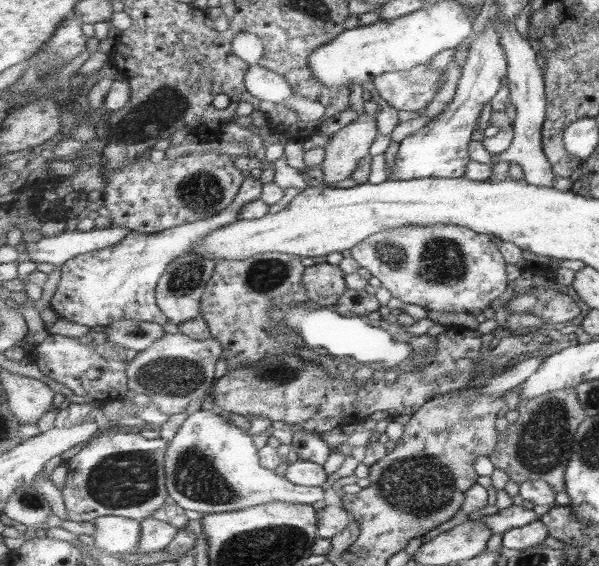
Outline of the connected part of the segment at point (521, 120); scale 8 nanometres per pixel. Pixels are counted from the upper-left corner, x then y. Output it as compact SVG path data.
M513 22L499 24L499 41L509 61L507 79L510 89L510 103L516 110L516 117L511 125L515 131L515 139L511 148L505 153L495 156L494 163L514 162L523 169L525 179L536 186L553 187L556 173L550 159L545 155L543 148L543 127L547 119L547 97L544 71L537 63L537 53L529 39L523 37Z

